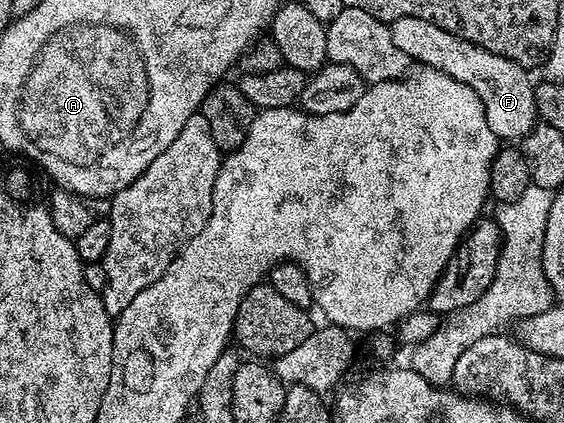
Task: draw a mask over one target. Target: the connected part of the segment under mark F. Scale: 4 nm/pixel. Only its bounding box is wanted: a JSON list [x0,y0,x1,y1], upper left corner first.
[391,18,538,142]

